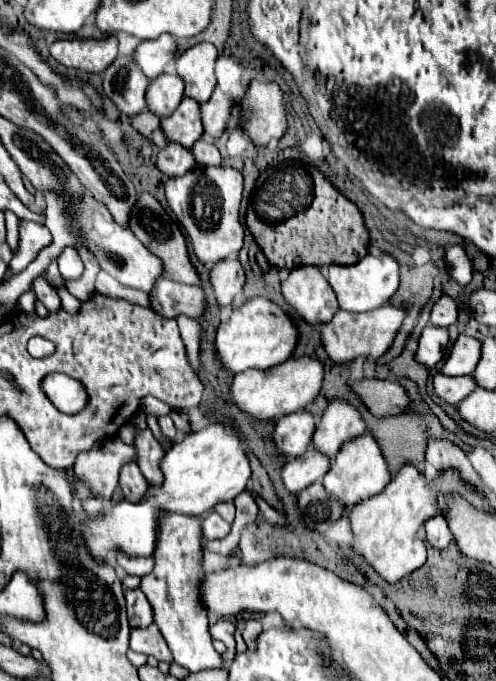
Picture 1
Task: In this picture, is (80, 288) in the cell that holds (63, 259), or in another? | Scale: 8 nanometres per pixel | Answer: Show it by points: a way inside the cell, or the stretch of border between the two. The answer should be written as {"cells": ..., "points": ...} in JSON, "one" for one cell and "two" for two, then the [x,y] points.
{"cells":"two","points":[[64,281],[79,279],[81,274],[84,274],[85,265],[82,263],[75,248]]}

